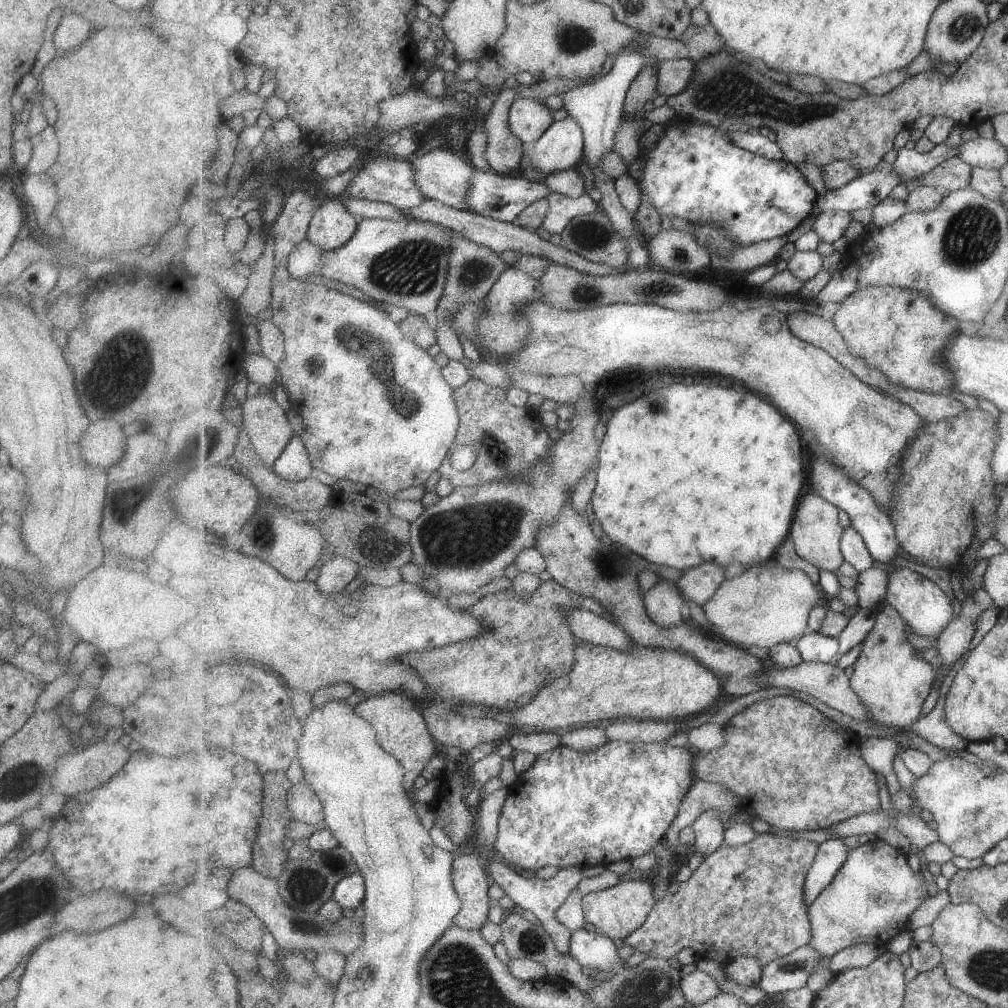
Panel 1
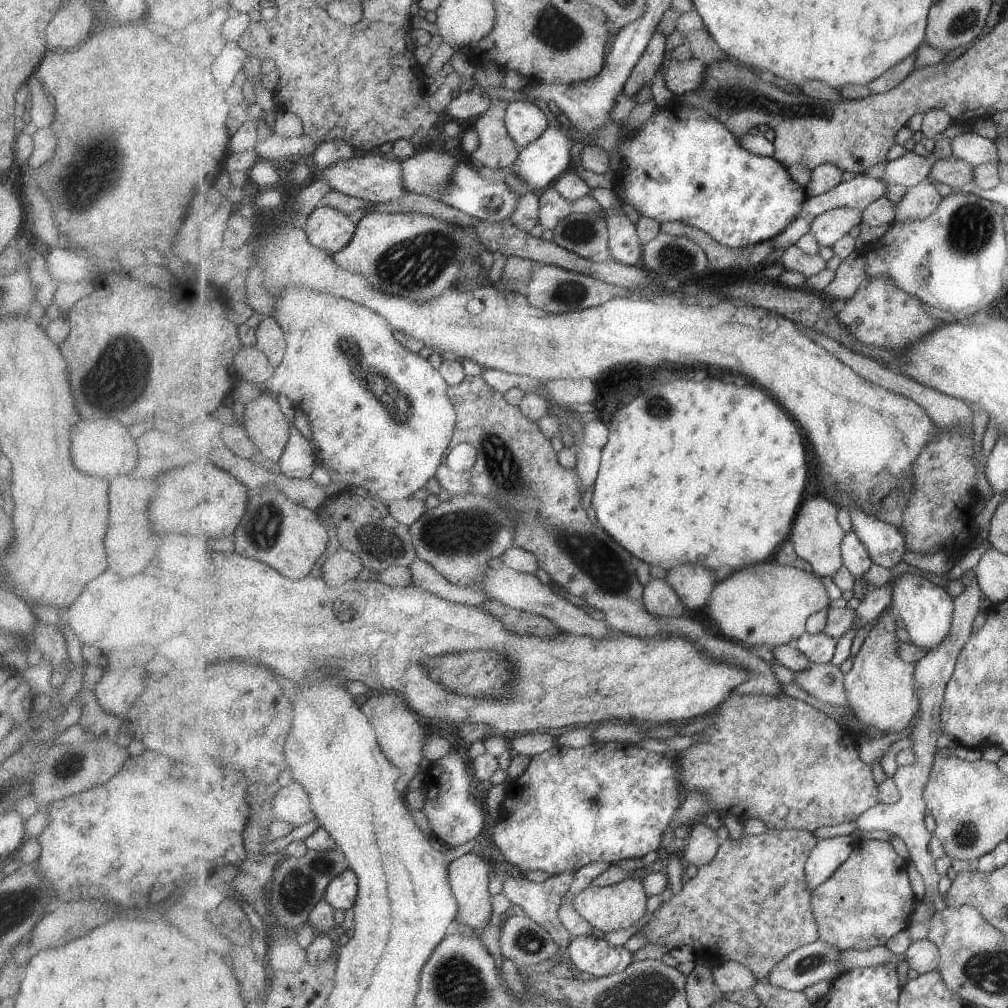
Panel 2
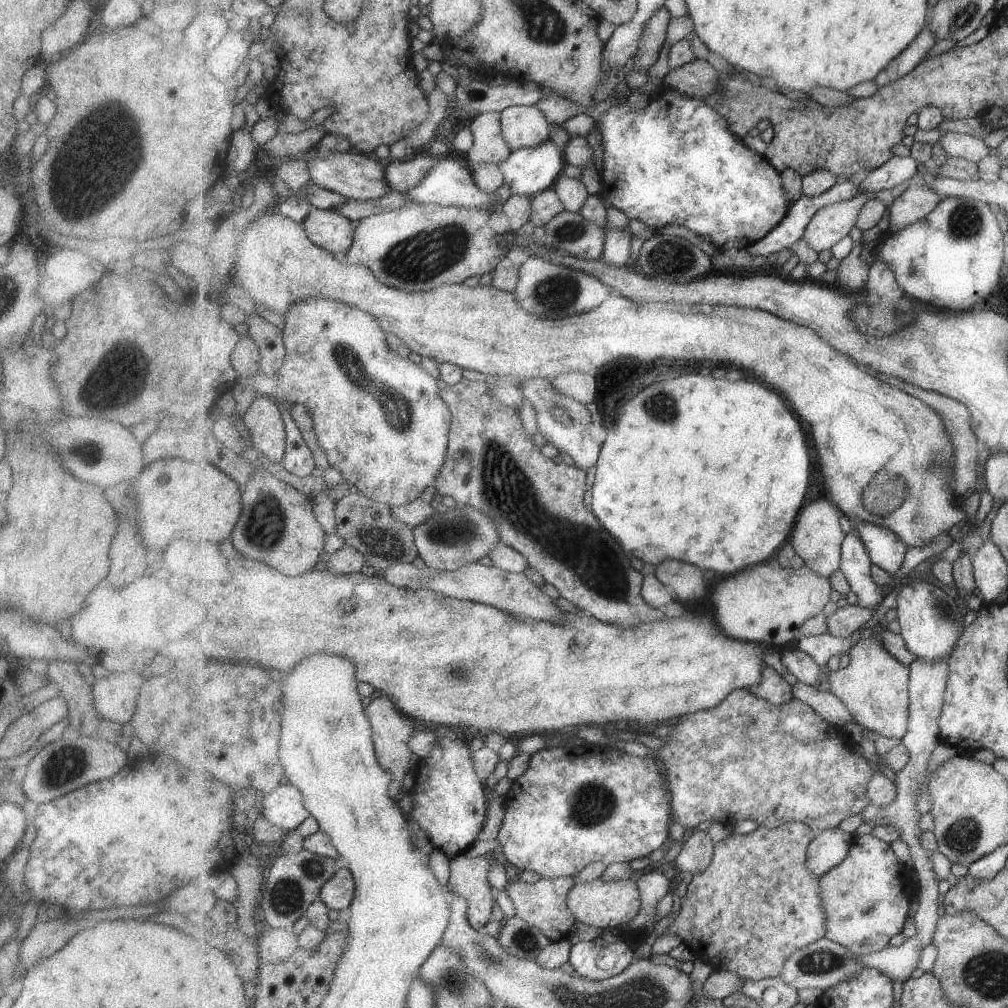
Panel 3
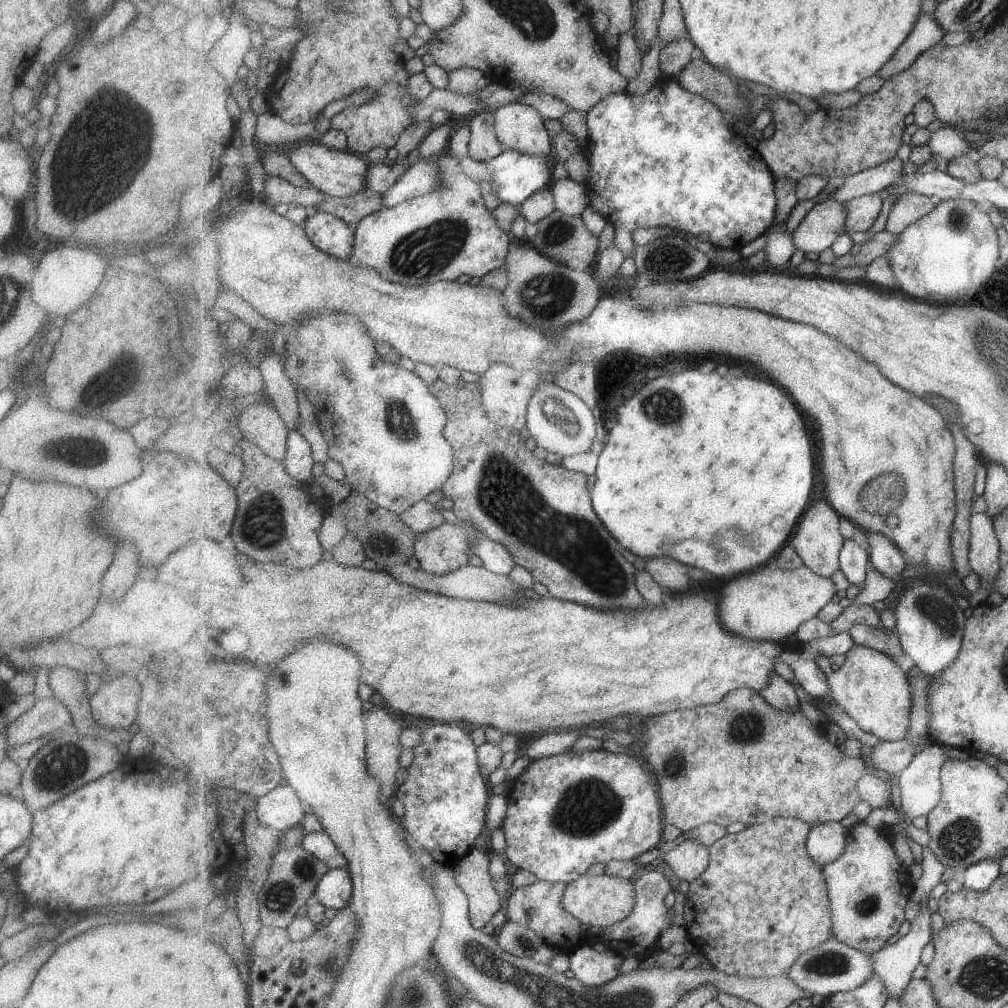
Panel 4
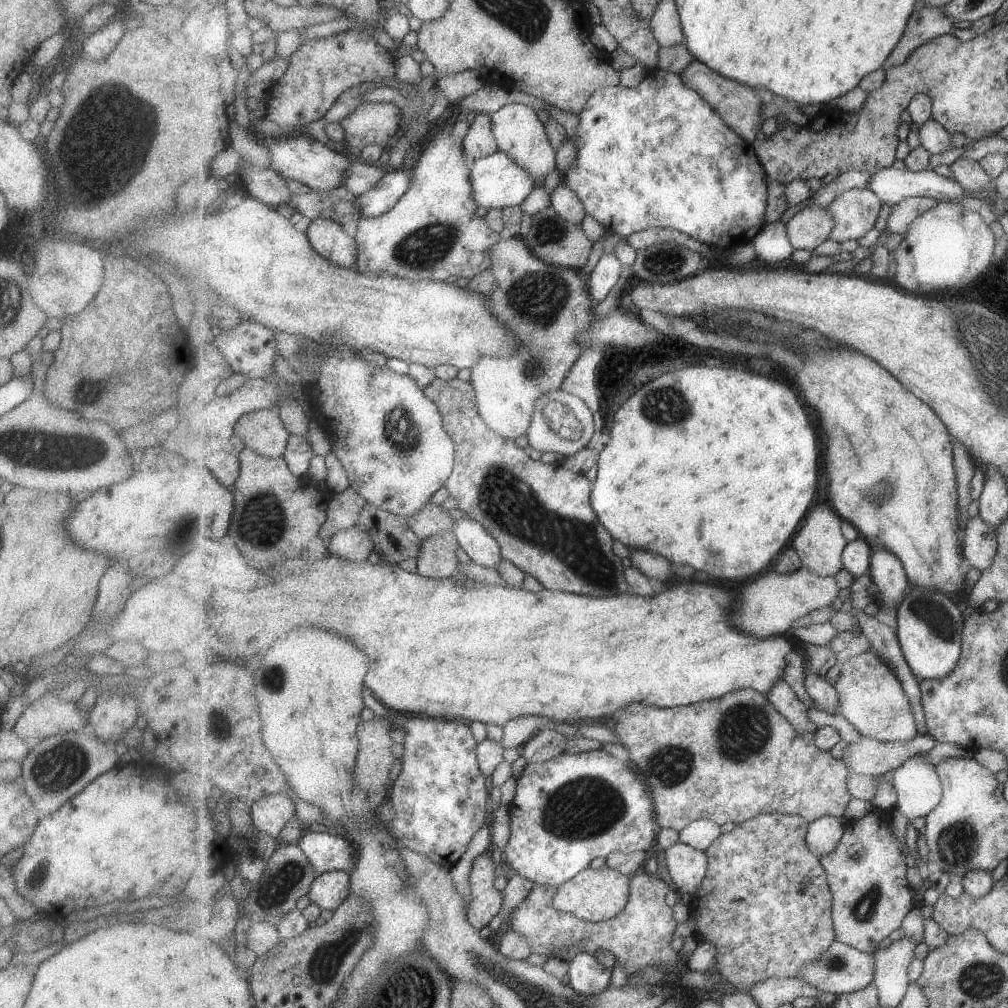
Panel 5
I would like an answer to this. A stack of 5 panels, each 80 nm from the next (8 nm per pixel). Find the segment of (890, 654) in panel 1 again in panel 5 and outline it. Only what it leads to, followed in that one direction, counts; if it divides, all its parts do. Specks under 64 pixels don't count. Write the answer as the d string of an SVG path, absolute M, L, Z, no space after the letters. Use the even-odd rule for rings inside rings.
M872 648L844 663L835 686L841 696L841 714L860 734L901 744L917 738L916 717L904 685Z

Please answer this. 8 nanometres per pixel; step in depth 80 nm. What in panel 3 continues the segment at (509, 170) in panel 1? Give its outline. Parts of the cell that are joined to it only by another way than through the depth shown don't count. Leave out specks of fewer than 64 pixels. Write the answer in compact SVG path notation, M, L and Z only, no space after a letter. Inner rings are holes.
M492 111L475 115L470 126L475 143L467 154L468 161L497 165L511 156L512 149L502 130L501 113Z

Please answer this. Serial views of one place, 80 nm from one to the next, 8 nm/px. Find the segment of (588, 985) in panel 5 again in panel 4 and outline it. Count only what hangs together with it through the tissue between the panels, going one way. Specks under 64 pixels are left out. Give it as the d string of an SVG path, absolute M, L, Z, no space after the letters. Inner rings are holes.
M585 943L569 951L569 968L581 982L597 988L619 975L623 956L606 947L606 951L597 952L591 944Z

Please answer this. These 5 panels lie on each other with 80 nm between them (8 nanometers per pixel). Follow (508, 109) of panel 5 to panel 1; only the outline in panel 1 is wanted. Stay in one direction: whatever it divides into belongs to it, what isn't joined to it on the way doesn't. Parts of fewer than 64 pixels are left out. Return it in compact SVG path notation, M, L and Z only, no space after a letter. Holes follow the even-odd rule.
M519 97L510 108L510 127L523 143L538 141L553 123L553 110L547 102Z

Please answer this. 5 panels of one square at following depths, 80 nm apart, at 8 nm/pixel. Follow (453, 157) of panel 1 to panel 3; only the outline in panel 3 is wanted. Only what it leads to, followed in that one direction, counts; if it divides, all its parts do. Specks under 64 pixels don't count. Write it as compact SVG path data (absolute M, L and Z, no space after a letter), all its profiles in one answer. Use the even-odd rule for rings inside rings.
M422 151L415 157L406 157L400 161L388 160L385 168L385 184L389 186L389 193L403 193L409 188L415 188L429 174L429 170L437 164L439 158Z

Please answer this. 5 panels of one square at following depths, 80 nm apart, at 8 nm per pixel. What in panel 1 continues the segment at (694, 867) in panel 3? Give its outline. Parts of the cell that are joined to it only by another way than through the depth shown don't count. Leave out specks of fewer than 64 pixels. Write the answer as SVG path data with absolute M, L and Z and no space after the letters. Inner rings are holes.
M720 810L705 811L692 825L697 833L693 844L695 853L701 853L707 858L724 844L726 830L723 829Z

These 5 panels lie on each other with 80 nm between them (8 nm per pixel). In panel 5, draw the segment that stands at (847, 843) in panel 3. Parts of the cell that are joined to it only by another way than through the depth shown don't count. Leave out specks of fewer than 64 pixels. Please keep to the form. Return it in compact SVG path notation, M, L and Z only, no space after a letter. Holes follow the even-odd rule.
M823 816L809 823L807 843L820 858L831 854L845 834L849 821L844 817Z

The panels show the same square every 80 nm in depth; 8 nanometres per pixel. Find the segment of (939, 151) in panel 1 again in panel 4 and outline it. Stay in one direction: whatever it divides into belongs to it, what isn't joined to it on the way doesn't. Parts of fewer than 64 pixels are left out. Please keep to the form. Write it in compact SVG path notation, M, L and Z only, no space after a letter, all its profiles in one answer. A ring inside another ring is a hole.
M897 156L872 169L865 169L835 182L835 192L831 194L831 199L845 203L852 198L883 191L903 175L903 166L905 161Z

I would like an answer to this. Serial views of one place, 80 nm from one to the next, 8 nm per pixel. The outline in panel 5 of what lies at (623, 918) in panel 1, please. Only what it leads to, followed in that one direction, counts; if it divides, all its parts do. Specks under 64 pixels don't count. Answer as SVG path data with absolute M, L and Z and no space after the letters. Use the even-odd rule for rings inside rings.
M607 866L597 869L589 868L579 872L571 880L557 887L554 896L555 908L577 916L577 918L597 923L615 918L631 900L632 878Z

